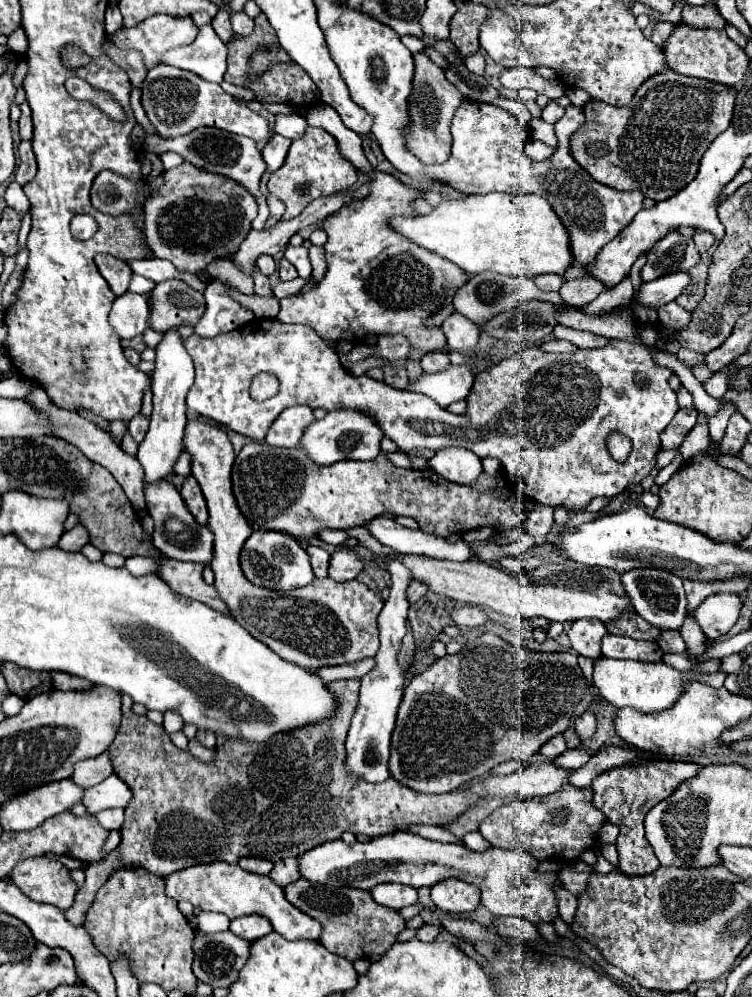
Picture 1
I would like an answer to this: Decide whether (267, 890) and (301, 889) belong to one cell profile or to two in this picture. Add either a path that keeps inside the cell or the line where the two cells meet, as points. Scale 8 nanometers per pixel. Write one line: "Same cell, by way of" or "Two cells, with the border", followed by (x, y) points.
Two cells, with the border (283, 888), (285, 897), (291, 905), (294, 905), (299, 911), (306, 913), (309, 917), (316, 919), (323, 925), (324, 933), (321, 935), (320, 942)

